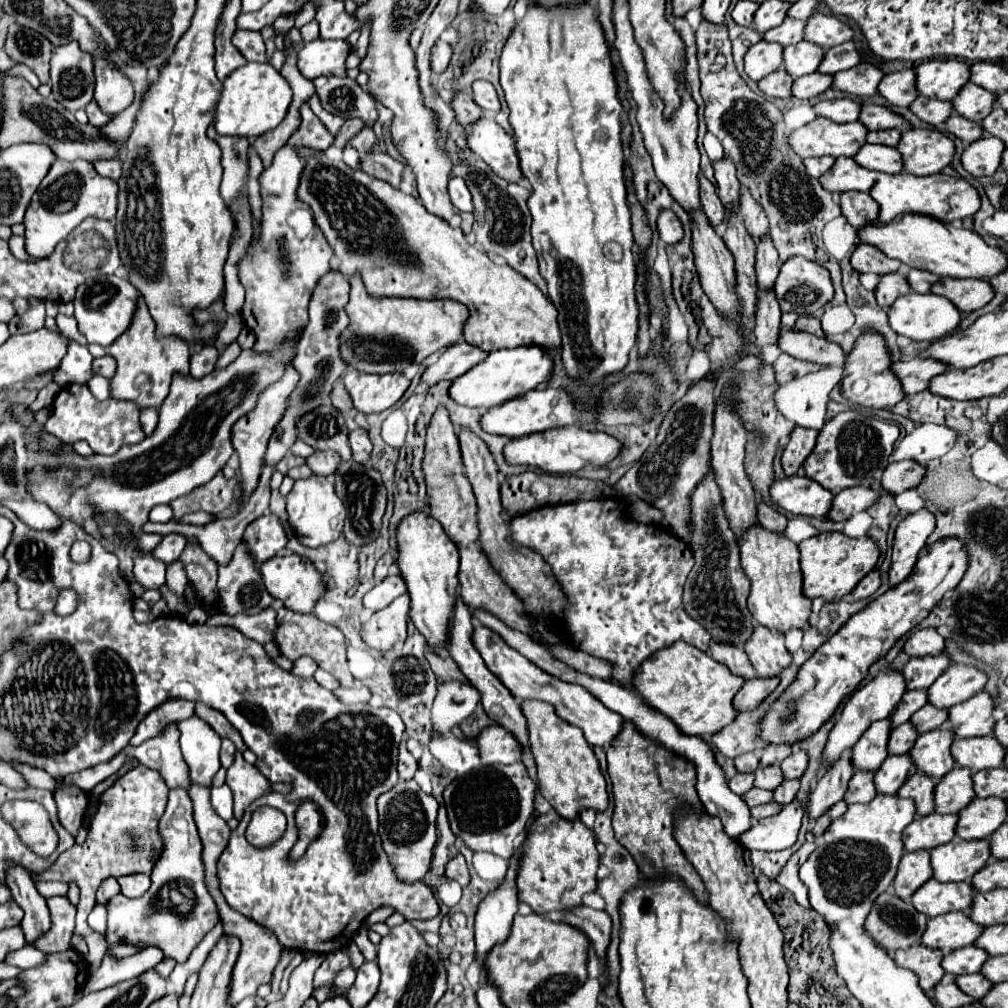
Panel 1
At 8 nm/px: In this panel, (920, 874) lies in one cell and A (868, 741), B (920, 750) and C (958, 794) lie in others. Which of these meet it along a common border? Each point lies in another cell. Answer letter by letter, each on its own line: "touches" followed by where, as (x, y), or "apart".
A: apart
B: apart
C: apart

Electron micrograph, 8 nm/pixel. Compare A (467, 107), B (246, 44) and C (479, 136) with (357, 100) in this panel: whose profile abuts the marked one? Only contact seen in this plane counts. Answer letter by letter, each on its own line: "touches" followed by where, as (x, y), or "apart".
A: apart
B: apart
C: apart

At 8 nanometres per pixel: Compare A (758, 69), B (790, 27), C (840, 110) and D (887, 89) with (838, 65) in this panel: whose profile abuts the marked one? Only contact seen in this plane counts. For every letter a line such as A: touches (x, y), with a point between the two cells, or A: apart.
A: apart
B: apart
C: apart
D: apart

